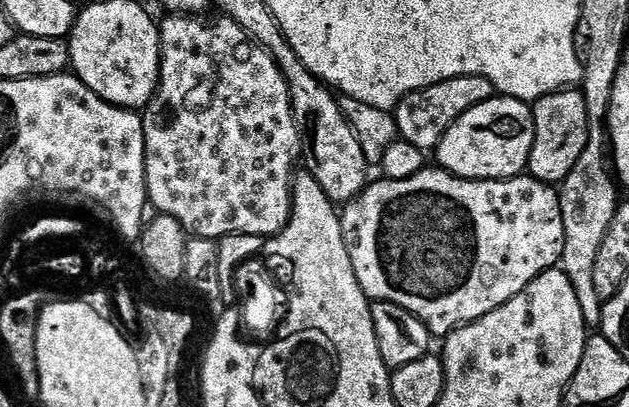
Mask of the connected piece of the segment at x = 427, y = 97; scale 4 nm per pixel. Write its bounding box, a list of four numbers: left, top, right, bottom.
[392,75,496,153]

